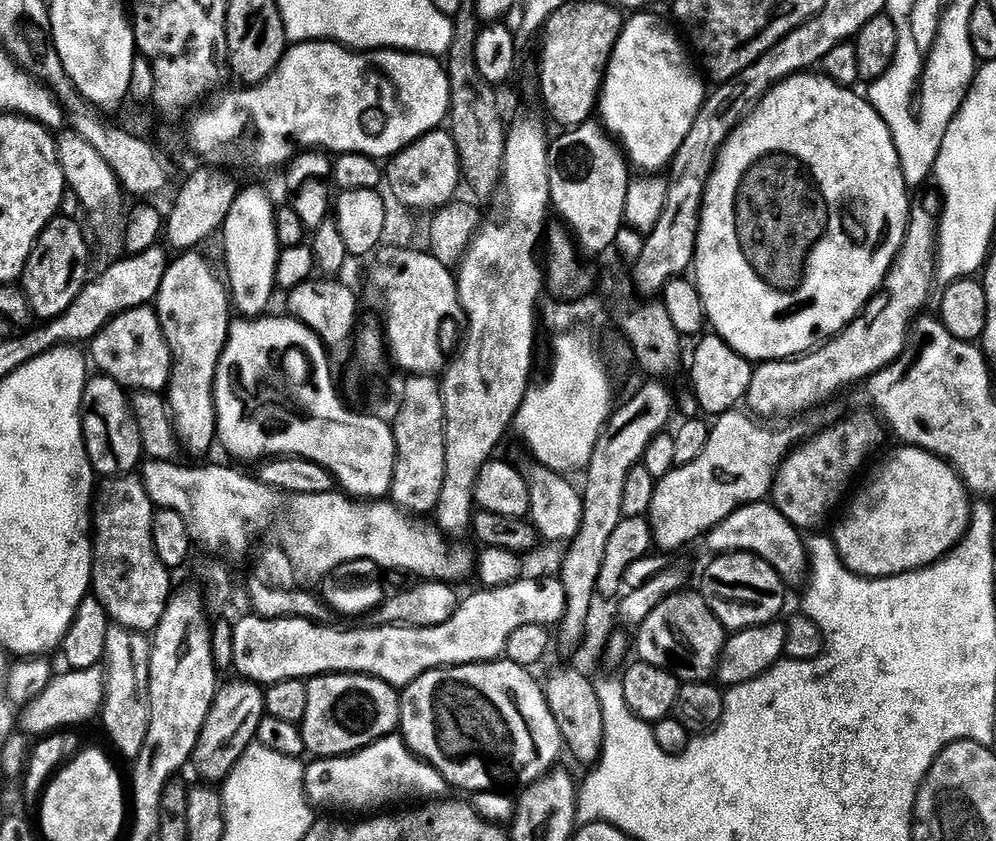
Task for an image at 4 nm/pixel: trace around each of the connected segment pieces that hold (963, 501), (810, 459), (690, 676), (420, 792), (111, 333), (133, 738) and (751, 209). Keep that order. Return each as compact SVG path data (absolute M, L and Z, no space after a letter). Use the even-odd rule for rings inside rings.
M911 446L897 447L897 452L885 464L876 468L860 497L848 508L844 521L834 531L836 551L853 574L865 578L901 576L903 572L918 571L943 559L964 539L972 522L973 501L960 473L933 452Z
M875 415L872 416L856 416L825 432L817 431L789 452L776 475L770 500L775 511L779 515L781 512L791 527L807 530L827 522L832 507L847 494L852 479L859 474L860 467L867 462L868 455L880 440L882 424Z
M678 591L667 596L661 604L656 605L654 611L647 616L644 623L639 625L640 637L634 640L634 648L640 651L639 659L650 666L658 666L662 670L672 672L681 682L686 684L706 684L716 675L716 668L720 665L720 655L724 650L726 631L718 618L711 612L710 606L704 601L699 591Z
M393 734L374 742L361 752L351 752L349 756L334 756L331 758L316 758L307 765L304 772L304 791L308 793L308 799L317 809L337 808L340 812L360 812L356 814L372 814L377 810L384 810L387 804L400 806L403 800L408 802L432 802L445 795L450 785L444 776L433 766L427 764L408 749L404 737Z
M147 306L141 308L128 309L124 313L118 313L114 319L109 321L107 325L103 329L101 329L100 333L93 337L90 341L90 347L92 347L92 356L90 352L90 360L93 365L96 364L101 373L103 375L109 376L110 378L114 378L114 382L118 382L123 386L126 390L135 390L136 392L158 392L163 393L165 389L167 389L168 385L172 383L172 350L168 343L166 342L166 334L162 330L162 326L160 325L160 319L158 318L158 314L156 313L155 307Z
M109 627L106 634L106 695L102 709L102 721L108 731L108 740L128 759L135 762L146 746L146 734L150 734L150 660L152 645L149 637L142 632L131 632L128 628Z
M799 74L789 77L780 84L774 84L769 92L764 93L764 97L747 120L744 120L736 129L728 136L728 141L722 147L717 158L716 168L712 172L712 177L708 182L705 190L703 208L700 211L700 232L697 234L696 254L694 263L694 283L696 288L702 294L702 302L708 311L708 324L713 328L715 335L721 336L729 346L738 354L742 354L747 360L753 362L763 362L765 360L790 360L797 356L803 356L805 352L812 351L813 348L820 347L821 344L830 341L833 337L839 335L844 329L848 328L856 319L861 317L861 312L868 302L885 287L888 274L896 261L897 254L900 253L901 247L904 245L905 238L908 234L908 224L911 220L912 201L910 202L910 189L905 182L905 176L902 174L900 159L898 158L897 147L893 144L892 132L886 126L885 120L878 114L878 110L865 99L860 96L858 91L851 87L844 87L836 84L828 75L818 74Z

